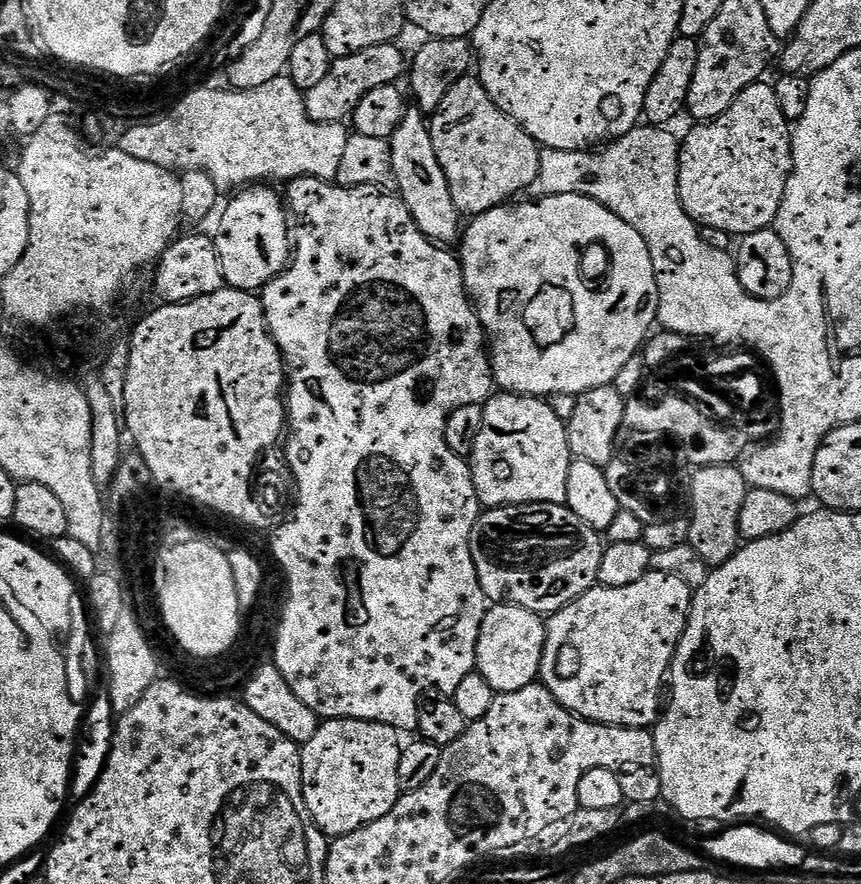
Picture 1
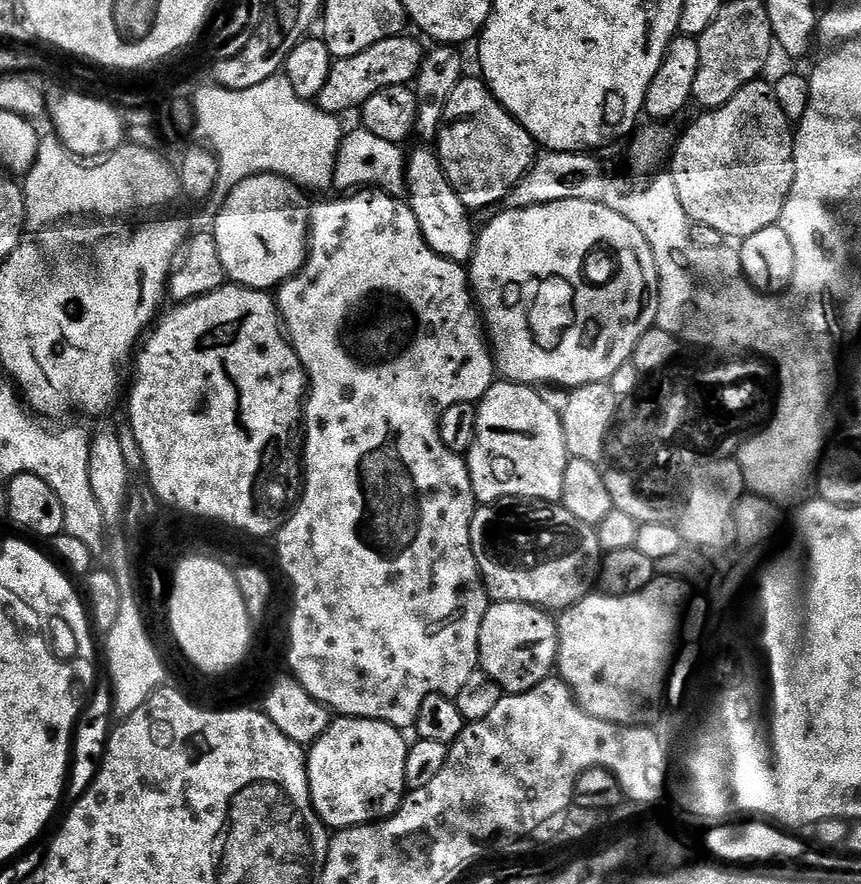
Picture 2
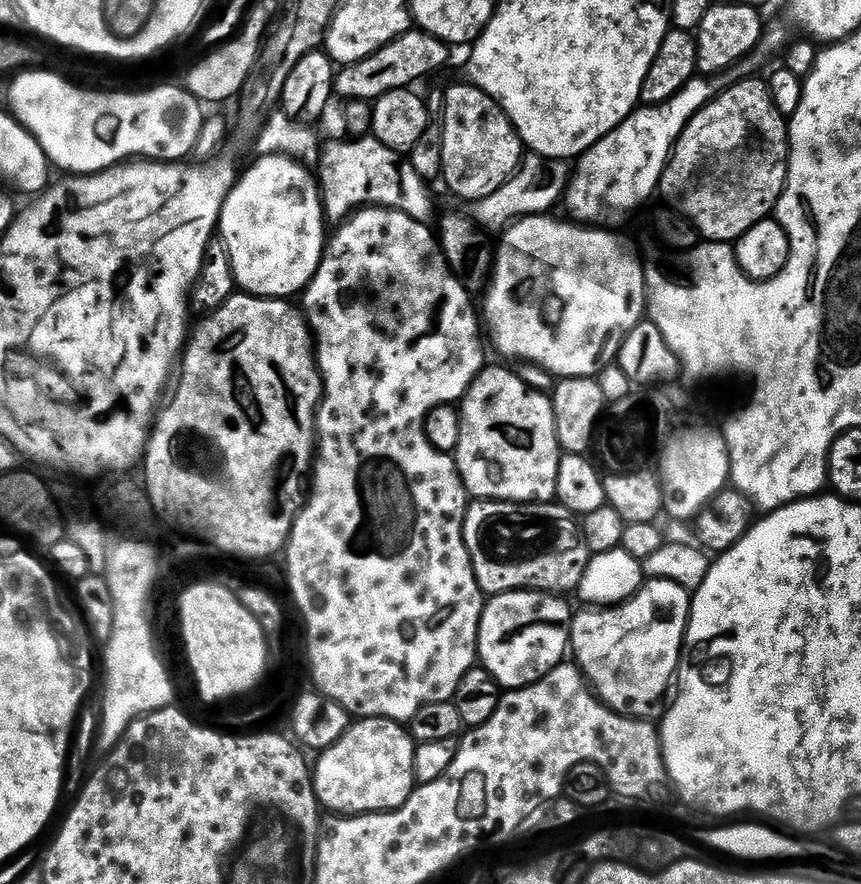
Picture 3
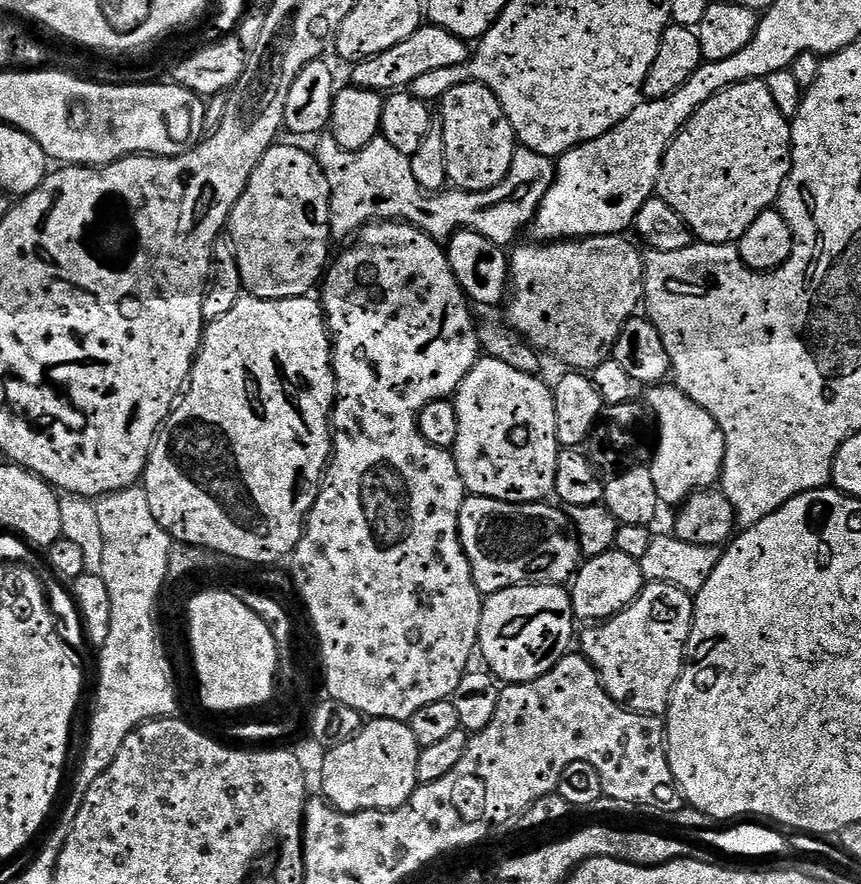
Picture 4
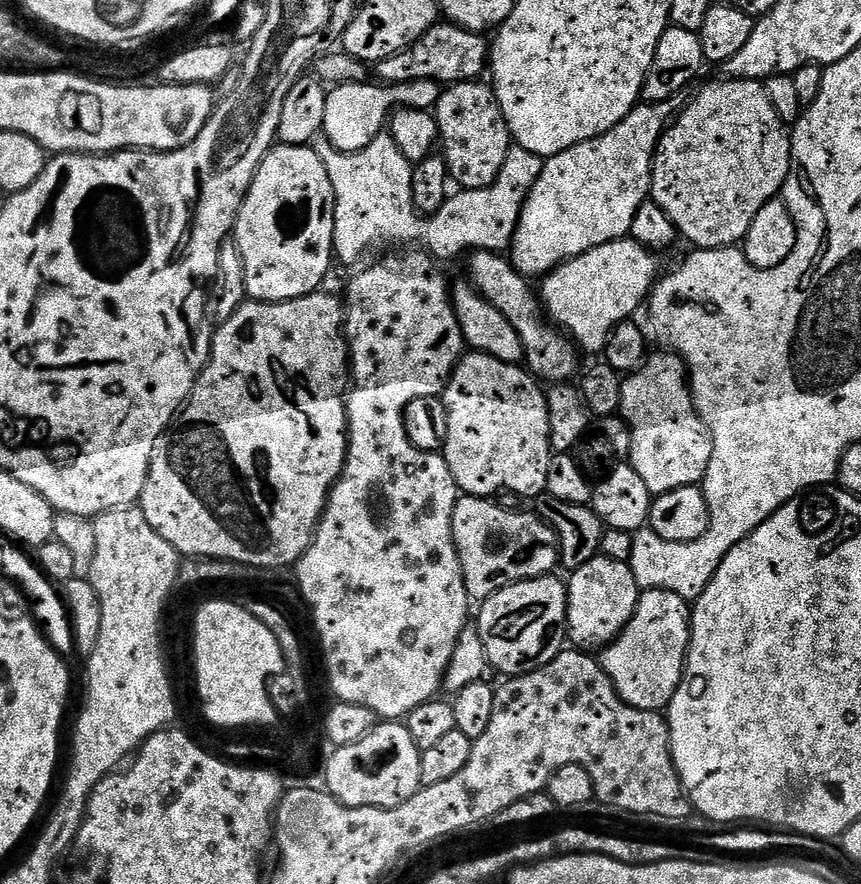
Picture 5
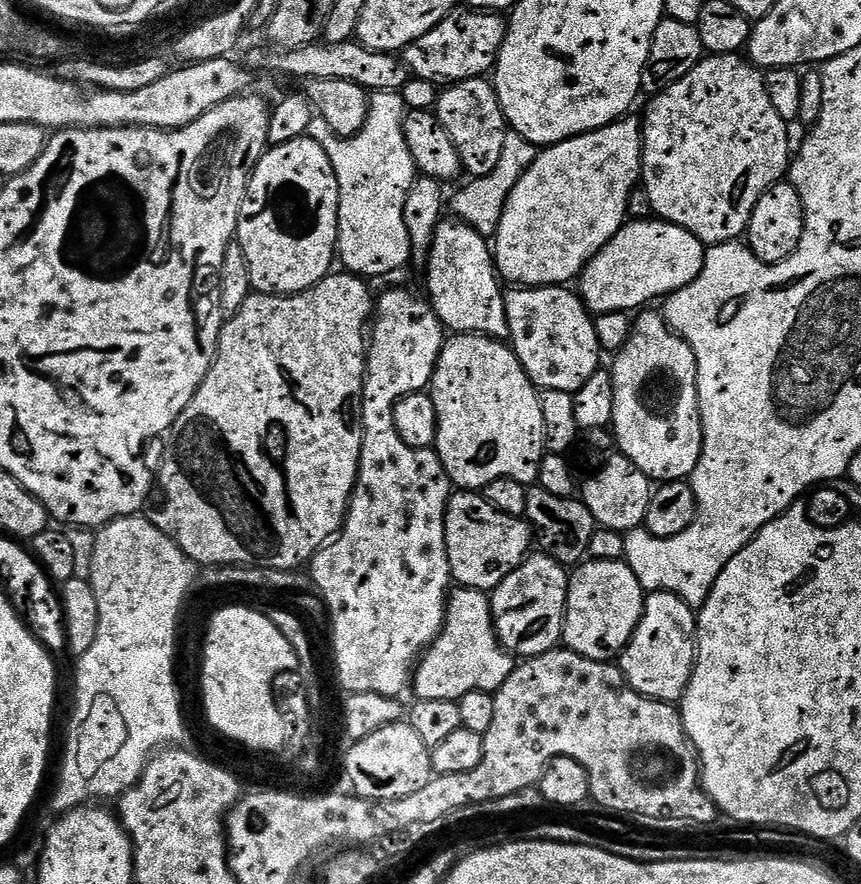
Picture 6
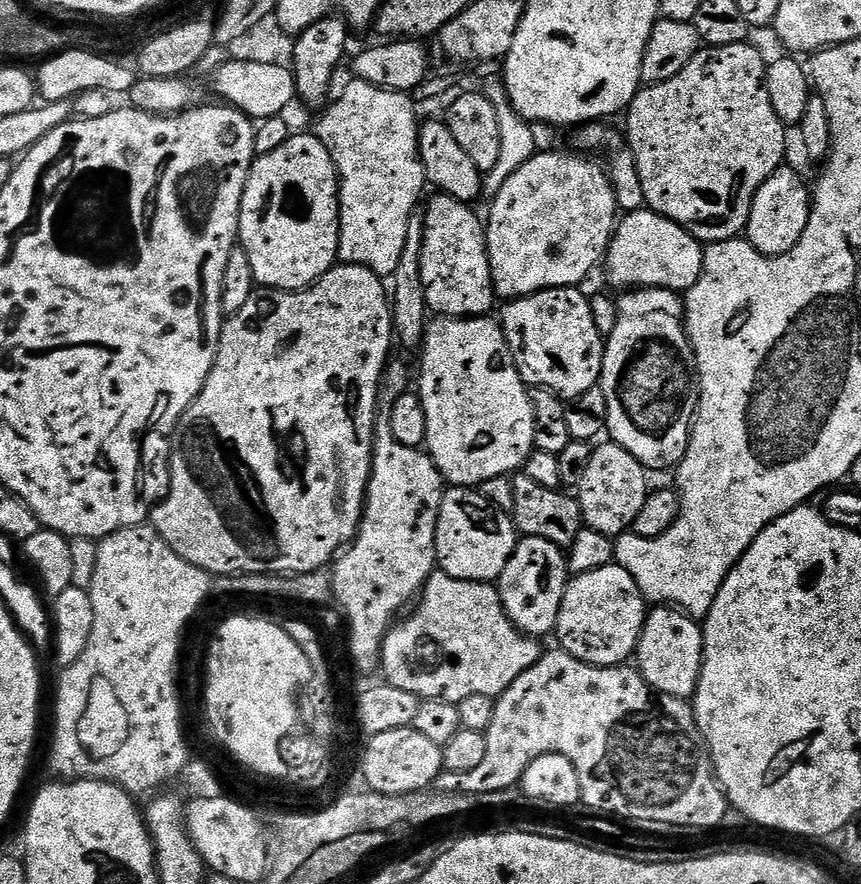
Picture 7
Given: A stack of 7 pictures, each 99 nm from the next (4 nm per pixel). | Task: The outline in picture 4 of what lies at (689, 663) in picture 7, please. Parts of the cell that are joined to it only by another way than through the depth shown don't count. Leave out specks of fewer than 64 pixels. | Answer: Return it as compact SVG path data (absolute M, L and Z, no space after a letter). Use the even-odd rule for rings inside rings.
M651 582L645 583L644 589L640 592L640 597L629 606L623 608L616 616L611 616L609 620L597 623L595 626L588 626L584 632L584 637L579 637L578 644L581 644L582 655L596 667L596 673L600 675L600 681L604 683L604 688L610 693L613 698L621 702L630 701L630 707L633 712L645 712L647 716L654 716L657 714L664 714L668 711L669 704L672 703L672 691L676 688L676 683L680 681L680 674L684 670L686 663L686 649L688 646L688 639L692 633L692 614L694 611L694 600L689 593L683 592L678 586L673 584L653 584Z

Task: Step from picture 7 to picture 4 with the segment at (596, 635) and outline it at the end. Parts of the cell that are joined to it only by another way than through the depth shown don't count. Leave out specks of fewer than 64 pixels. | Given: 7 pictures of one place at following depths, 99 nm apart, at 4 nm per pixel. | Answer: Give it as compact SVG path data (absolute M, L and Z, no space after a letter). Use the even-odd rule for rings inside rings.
M613 550L585 559L570 584L573 617L577 621L588 620L584 622L609 620L640 597L645 583L639 560L630 558L630 554Z

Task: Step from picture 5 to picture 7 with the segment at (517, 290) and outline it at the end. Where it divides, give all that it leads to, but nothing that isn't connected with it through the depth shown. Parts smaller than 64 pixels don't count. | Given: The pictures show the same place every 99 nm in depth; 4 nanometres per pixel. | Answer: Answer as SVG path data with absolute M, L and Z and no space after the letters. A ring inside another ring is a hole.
M579 287L547 288L529 296L517 296L499 309L498 323L506 334L506 342L512 351L516 368L524 383L532 388L548 388L565 402L586 394L586 390L597 387L602 374L605 337L598 334L594 326L594 314L590 314L590 299L580 293Z

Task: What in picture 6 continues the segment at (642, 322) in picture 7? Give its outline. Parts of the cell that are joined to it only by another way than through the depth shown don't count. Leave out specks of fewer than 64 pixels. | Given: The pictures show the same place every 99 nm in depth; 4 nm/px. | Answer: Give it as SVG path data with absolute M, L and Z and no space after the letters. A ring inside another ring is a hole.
M652 310L641 311L639 315L633 319L632 333L626 342L626 346L622 346L622 350L615 353L613 360L616 361L610 364L612 381L614 382L614 418L612 419L610 428L614 433L614 440L618 445L619 451L630 462L634 462L634 466L638 466L638 470L642 470L642 474L646 474L648 479L653 482L669 484L675 480L688 480L692 472L698 466L698 458L704 452L704 427L700 421L700 403L698 402L698 386L696 385L696 359L694 358L694 350L692 347L689 346L680 335L669 328L663 315L661 315L659 311L648 311Z

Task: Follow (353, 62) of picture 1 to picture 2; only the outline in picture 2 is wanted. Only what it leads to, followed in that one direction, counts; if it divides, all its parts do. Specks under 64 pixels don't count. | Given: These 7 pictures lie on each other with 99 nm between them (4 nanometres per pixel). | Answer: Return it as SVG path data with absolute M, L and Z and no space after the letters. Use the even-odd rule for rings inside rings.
M401 34L362 50L362 54L354 54L341 60L333 59L326 86L322 86L318 97L321 110L343 114L354 106L363 106L370 94L378 94L378 90L386 90L386 86L411 85L420 73L425 55L426 48L418 41L411 40L408 34Z

